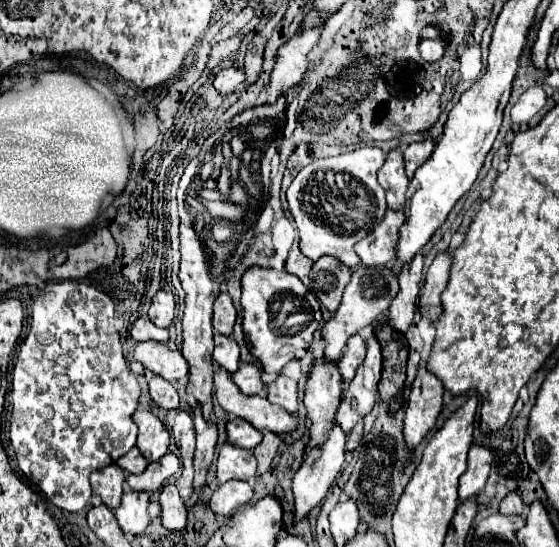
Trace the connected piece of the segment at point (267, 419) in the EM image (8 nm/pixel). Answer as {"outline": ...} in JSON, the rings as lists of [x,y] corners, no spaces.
{"outline":[[[214,363],[214,395],[226,413],[252,423],[260,431],[268,429],[272,433],[288,433],[298,423],[296,415],[290,415],[278,405],[272,405],[266,397],[242,395],[238,385],[234,385],[230,379],[230,373],[218,367],[218,363]]]}

